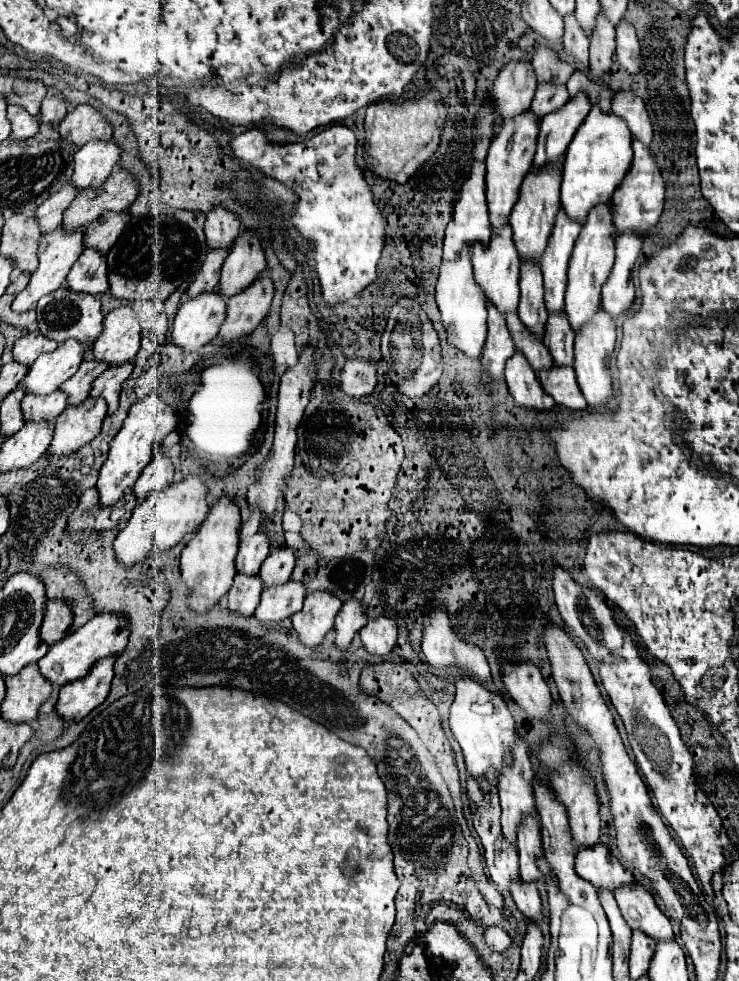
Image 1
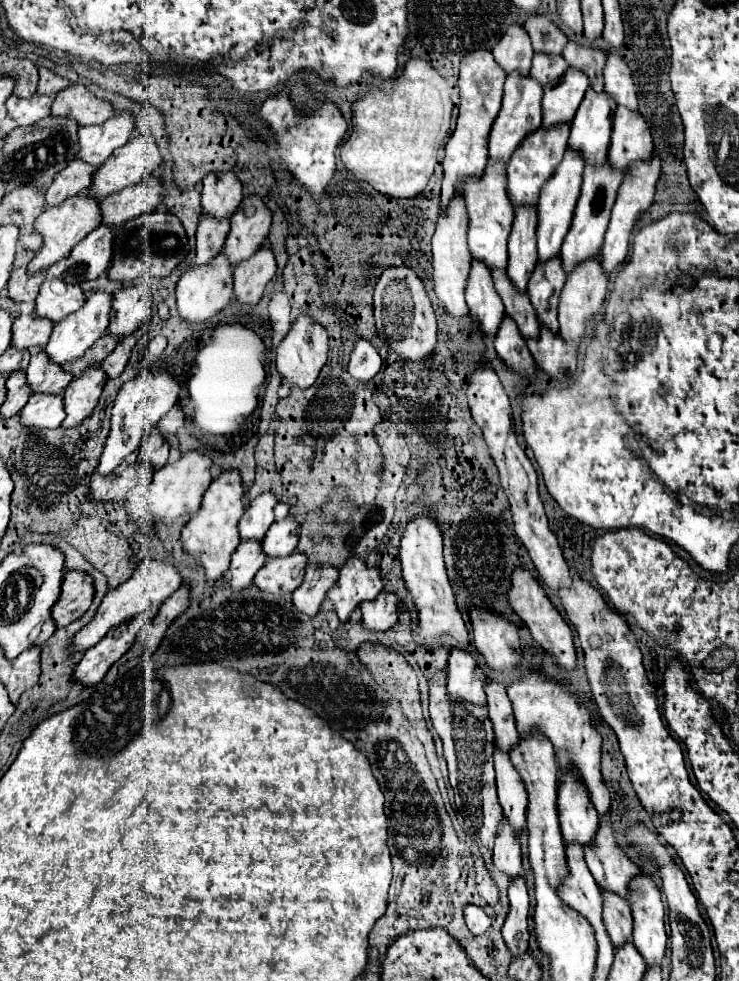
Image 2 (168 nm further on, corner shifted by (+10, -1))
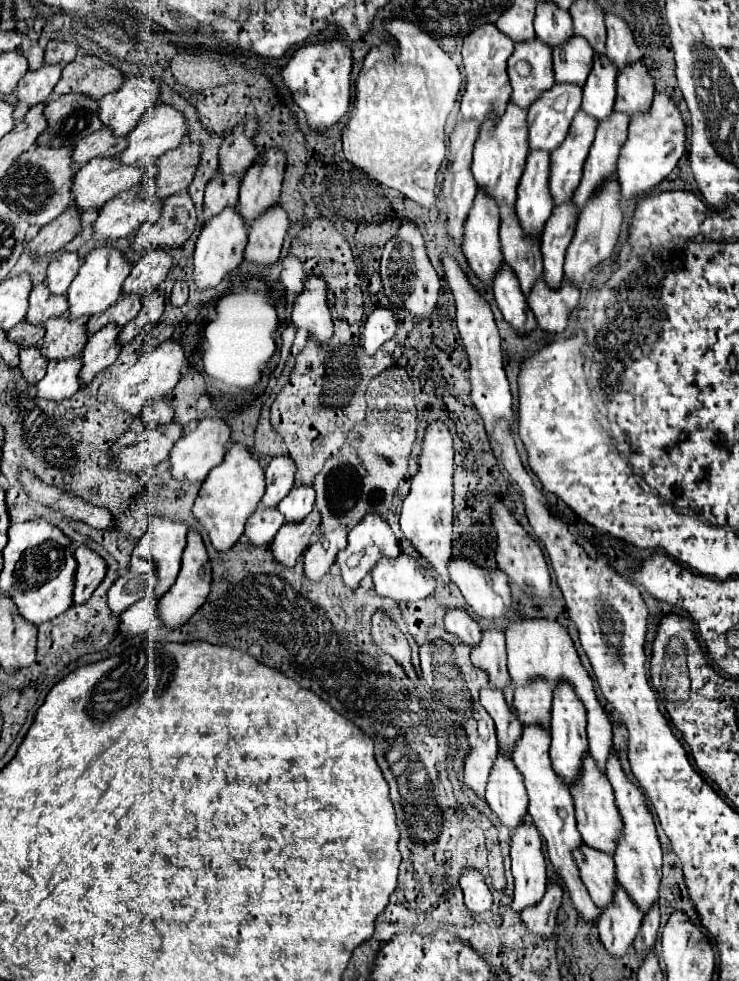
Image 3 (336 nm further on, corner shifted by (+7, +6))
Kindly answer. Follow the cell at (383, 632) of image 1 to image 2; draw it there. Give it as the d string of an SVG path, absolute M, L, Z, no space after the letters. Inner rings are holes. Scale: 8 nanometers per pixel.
M380 593L374 601L364 601L360 605L362 625L368 631L388 631L398 621L398 597Z

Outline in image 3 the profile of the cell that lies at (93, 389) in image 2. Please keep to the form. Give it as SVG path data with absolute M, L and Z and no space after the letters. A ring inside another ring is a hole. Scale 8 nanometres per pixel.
M103 326L103 330L89 336L85 350L81 354L83 370L81 380L83 384L89 384L97 372L111 366L119 354L119 326Z

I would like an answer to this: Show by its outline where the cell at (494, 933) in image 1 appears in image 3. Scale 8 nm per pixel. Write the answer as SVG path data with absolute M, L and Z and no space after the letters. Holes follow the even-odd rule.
M467 866L459 876L459 884L465 894L465 904L469 910L485 912L491 908L491 892L485 884L485 876L479 870Z

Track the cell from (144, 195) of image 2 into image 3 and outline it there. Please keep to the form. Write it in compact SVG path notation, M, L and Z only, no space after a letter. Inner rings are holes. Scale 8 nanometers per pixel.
M187 142L159 158L159 174L155 176L155 188L161 200L189 188L199 164L199 154L201 142Z

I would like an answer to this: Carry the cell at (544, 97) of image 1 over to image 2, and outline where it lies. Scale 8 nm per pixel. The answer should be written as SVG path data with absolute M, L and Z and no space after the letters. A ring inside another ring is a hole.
M536 53L532 59L530 75L534 81L538 81L542 87L548 83L558 83L560 77L566 73L568 65L564 57L548 57L542 53Z

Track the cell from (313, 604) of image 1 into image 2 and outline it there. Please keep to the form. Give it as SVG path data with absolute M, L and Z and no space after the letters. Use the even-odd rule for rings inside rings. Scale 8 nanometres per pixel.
M308 565L304 583L292 593L292 603L298 609L298 613L314 617L320 611L326 593L336 583L336 577L338 569L330 565Z

